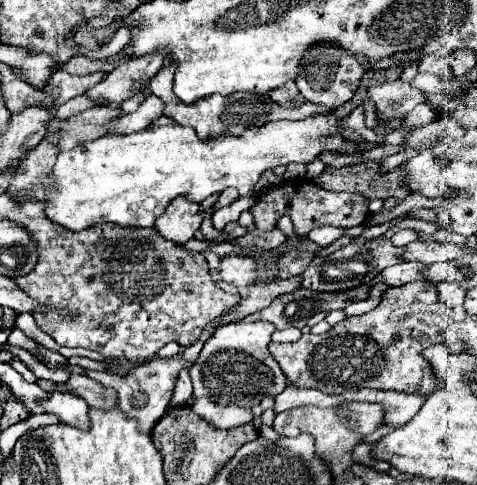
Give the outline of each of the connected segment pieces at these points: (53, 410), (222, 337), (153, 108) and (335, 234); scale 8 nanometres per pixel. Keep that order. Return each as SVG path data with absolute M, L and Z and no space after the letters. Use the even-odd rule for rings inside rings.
M54 392L42 404L44 404L46 412L60 416L62 422L72 424L72 426L76 426L80 430L88 430L88 424L90 424L90 420L88 420L88 404L80 396Z
M230 322L220 326L204 344L198 360L190 366L194 398L206 396L220 406L238 404L252 408L260 404L264 396L278 396L286 388L286 380L268 352L272 332L274 324L268 322Z
M148 94L136 112L124 114L120 116L120 120L114 120L114 128L120 130L120 134L138 132L138 130L148 128L162 114L164 114L164 102L158 96Z
M326 226L326 228L318 228L318 230L312 230L308 234L308 238L318 244L318 246L330 246L334 240L338 240L340 236L344 236L346 230L344 228L332 228L332 226Z

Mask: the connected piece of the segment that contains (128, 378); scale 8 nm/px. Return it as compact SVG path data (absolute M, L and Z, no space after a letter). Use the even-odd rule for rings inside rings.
M152 358L152 360L142 362L140 366L136 366L126 376L112 374L112 372L94 372L94 370L90 370L86 374L90 378L98 380L102 386L114 388L118 392L118 406L120 406L120 410L124 410L126 416L130 416L130 418L134 418L138 422L140 432L152 432L156 422L166 414L168 402L170 402L174 386L176 386L178 372L182 368L184 368L182 358Z

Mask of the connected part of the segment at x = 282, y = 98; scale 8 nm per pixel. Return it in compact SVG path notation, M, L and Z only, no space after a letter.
M292 80L286 82L284 86L272 90L270 98L272 98L272 102L276 102L276 104L280 104L284 108L298 108L298 106L302 106L306 102L304 96L300 96L300 92L298 92L298 88L296 88L296 84Z

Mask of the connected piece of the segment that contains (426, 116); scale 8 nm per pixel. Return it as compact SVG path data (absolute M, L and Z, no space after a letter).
M418 104L408 116L406 116L406 124L408 126L424 126L428 122L432 122L436 118L436 114L432 112L432 108L428 108L428 104Z

